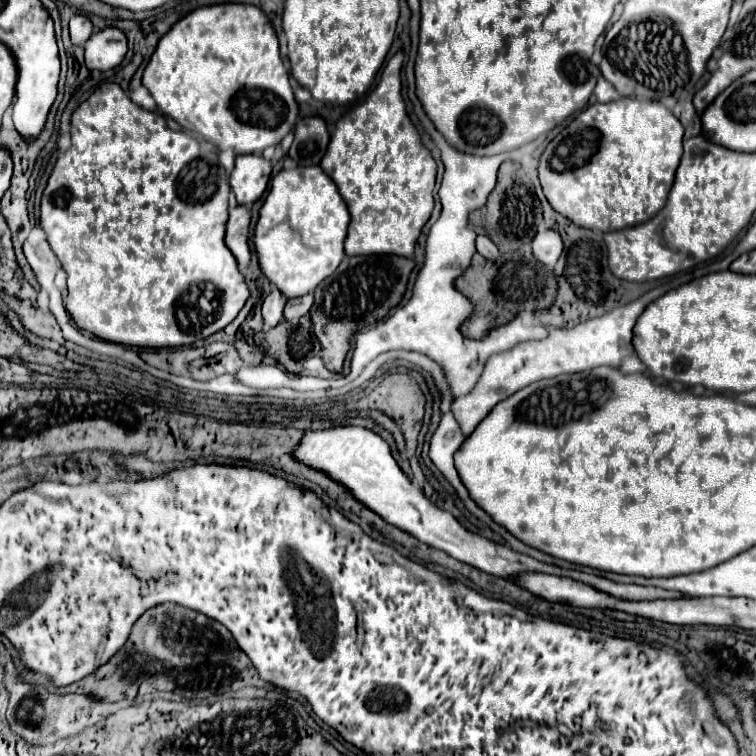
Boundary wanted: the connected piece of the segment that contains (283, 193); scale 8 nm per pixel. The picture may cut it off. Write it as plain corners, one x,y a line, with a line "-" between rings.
297,166
291,170
281,170
271,180
271,188
267,192
263,208
259,210
259,222
255,226
255,248
263,274
287,298
313,292
341,264
345,256
343,242
347,236
349,222
347,205
339,194
337,185
327,174
323,174
321,166

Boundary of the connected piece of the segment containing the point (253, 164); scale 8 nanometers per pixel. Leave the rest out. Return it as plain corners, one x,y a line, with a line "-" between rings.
247,154
237,156
235,170
229,176
229,184
235,192
235,198
239,204
251,204
257,202
271,176
271,162
267,162
261,154

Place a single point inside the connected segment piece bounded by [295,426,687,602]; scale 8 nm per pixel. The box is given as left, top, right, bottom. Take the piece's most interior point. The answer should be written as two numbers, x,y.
360,459

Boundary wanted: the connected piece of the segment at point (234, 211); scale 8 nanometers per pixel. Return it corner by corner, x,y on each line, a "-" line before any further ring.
235,206
229,210
227,222
227,246
239,260
239,268
247,268
251,262
251,246
249,246
249,224
251,212
245,206

